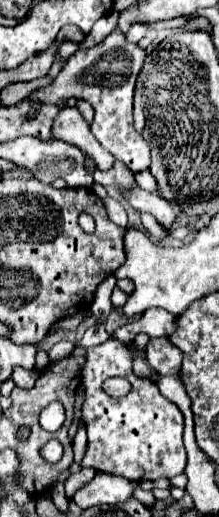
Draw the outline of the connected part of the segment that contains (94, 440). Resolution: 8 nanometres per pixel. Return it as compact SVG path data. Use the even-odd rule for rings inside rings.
M114 336L100 346L88 348L88 362L82 372L82 384L86 388L82 416L88 430L88 450L82 468L124 476L134 482L174 478L186 468L186 450L182 442L184 416L176 404L160 394L152 380L134 376L130 360L126 344ZM110 376L128 378L132 390L120 398L108 396L102 390L102 382Z

